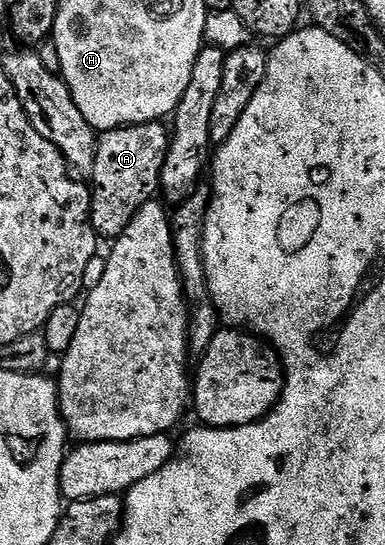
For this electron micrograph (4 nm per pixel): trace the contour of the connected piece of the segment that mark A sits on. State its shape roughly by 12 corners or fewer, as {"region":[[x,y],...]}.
{"region":[[164,121],[105,129],[92,226],[115,239],[160,193]]}

